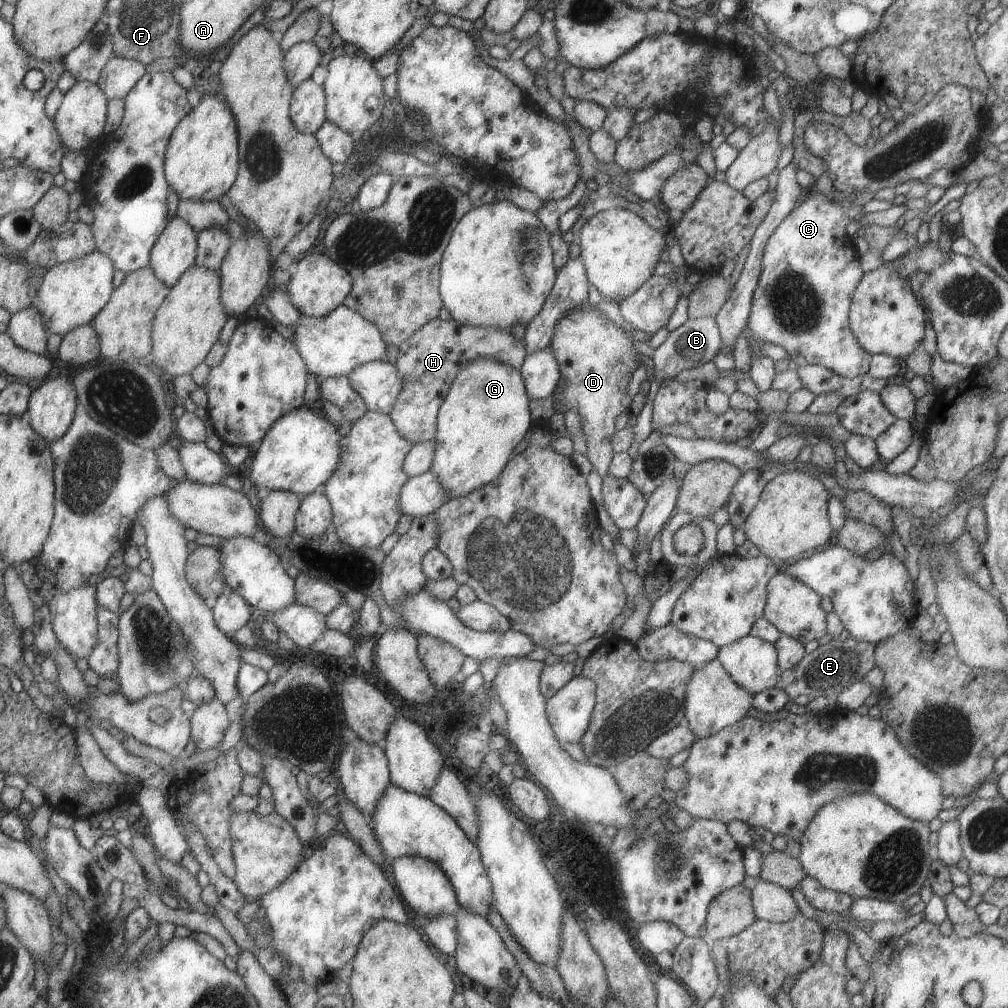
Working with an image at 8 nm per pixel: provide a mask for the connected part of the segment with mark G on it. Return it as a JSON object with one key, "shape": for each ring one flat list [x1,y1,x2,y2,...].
{"shape":[[479,357,457,372,447,396,437,411,433,440,435,450,430,468,450,499,467,496,473,490,497,480,497,476,513,456,515,446,519,444,519,440,523,440,529,428,533,426,528,402,520,371,513,370,507,364,499,364,493,358]]}

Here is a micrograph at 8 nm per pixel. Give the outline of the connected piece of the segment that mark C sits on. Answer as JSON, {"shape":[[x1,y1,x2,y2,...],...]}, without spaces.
{"shape":[[809,187,804,192,801,200,799,200,795,205,795,208,793,208,793,210,791,210,783,220,781,220,779,226,773,230,773,234,767,237,767,242,763,248,761,256,761,272,759,273,755,290,753,290,751,296,750,313,747,319,747,324,745,324,746,330,742,332,742,336,745,338,745,341,749,346,751,359,765,356,761,351,761,345,759,344,760,340,781,346,786,350,790,360,793,361,795,366,805,366,805,364,819,365,823,366,823,368,827,368,827,370,831,370,833,374,843,378,853,378,868,372,872,354,867,354,867,352,857,344,857,339,853,336,853,332,851,332,848,324,848,310,851,297,853,292,855,292,855,288,857,288,857,284,859,284,863,273,859,266,858,252,852,243,853,239,849,238,849,236,845,234,845,226,847,226,851,220,859,220,859,218,861,219,864,216,864,214,861,214,859,210,861,210,861,206,857,206,857,204,845,206,845,204,833,202,833,200,829,200,827,196,823,196,823,194,815,192,813,187]]}

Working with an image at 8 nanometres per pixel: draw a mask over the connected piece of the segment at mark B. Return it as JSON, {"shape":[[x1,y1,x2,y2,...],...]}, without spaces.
{"shape":[[714,318,686,319,683,324,677,326,673,331,669,331,662,344,653,349,650,358,654,364,654,380,660,383,663,379,671,379,681,370,697,368,697,366,713,360,714,356,720,352,717,346,719,342,720,334]]}

